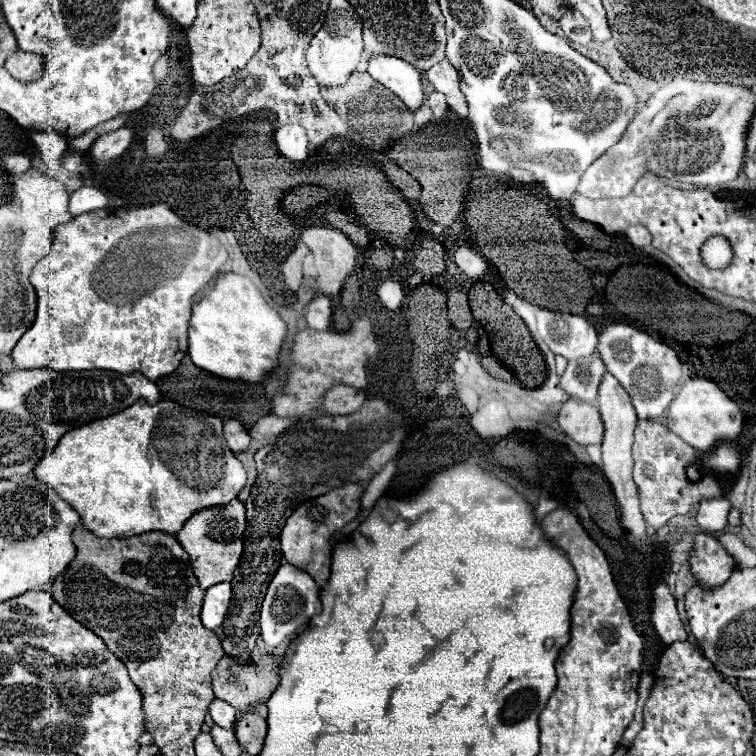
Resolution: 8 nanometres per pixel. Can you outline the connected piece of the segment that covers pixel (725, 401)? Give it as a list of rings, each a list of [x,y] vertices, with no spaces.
[[[695,376],[694,379],[684,383],[682,391],[672,401],[668,409],[668,427],[694,449],[710,453],[716,447],[716,443],[736,441],[740,437],[744,427],[744,415],[740,407],[714,381]]]

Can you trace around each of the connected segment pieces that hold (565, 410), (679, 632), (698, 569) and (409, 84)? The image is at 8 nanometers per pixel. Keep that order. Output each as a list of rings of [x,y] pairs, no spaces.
[[[566,401],[558,411],[560,427],[580,445],[592,445],[602,443],[604,437],[604,425],[600,419],[598,407],[582,401]]]
[[[660,577],[652,585],[652,625],[662,639],[662,643],[672,645],[676,641],[686,641],[686,631],[682,619],[676,611],[676,599],[670,593],[666,581]]]
[[[704,533],[694,537],[688,563],[690,573],[702,589],[716,589],[724,585],[724,581],[730,579],[732,571],[736,569],[736,561],[728,555],[722,543],[714,535]]]
[[[372,55],[368,61],[368,73],[396,93],[410,111],[418,111],[424,101],[420,71],[408,61],[394,55]]]

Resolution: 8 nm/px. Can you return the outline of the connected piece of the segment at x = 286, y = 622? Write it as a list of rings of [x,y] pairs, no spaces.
[[[284,563],[278,567],[274,579],[270,581],[270,587],[268,587],[268,593],[264,597],[264,603],[262,603],[262,613],[260,613],[260,629],[262,629],[262,641],[270,647],[278,647],[284,639],[288,639],[298,627],[306,625],[310,621],[312,615],[320,613],[322,611],[322,605],[320,605],[320,599],[318,599],[318,585],[314,583],[314,579],[290,565],[290,563]]]

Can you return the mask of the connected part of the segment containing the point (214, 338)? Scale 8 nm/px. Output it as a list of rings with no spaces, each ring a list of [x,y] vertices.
[[[220,273],[210,289],[194,299],[190,329],[192,331],[188,333],[188,355],[192,363],[198,369],[208,371],[220,379],[244,383],[262,383],[278,367],[278,353],[284,345],[288,331],[284,319],[264,301],[258,287],[248,277],[236,273]]]

